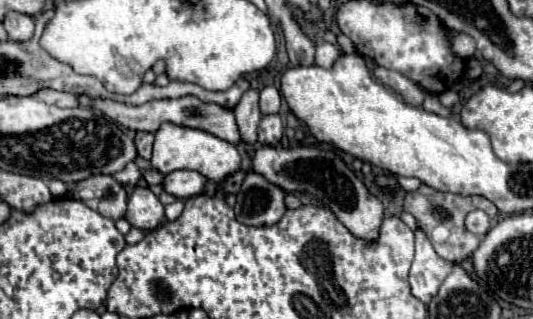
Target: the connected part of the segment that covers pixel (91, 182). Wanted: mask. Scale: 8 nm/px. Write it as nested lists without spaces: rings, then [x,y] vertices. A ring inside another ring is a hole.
[[[110,175],[88,177],[74,189],[74,199],[90,205],[94,211],[108,219],[120,219],[126,213],[126,191]]]

